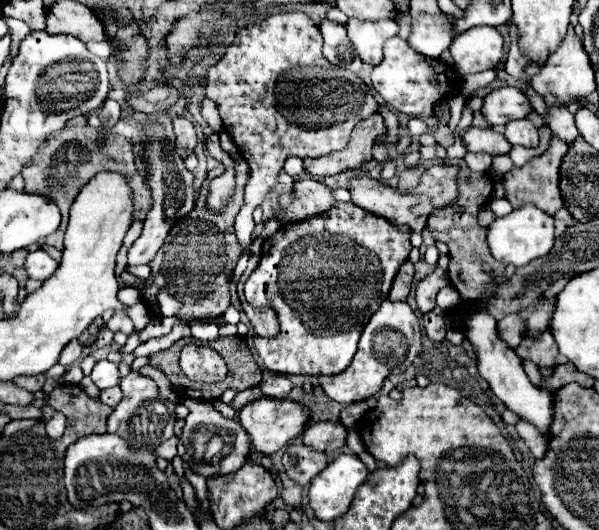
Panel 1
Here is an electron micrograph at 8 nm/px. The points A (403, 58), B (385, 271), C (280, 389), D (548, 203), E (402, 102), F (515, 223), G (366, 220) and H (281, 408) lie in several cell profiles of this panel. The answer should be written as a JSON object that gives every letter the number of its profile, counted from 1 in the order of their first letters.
{"A":1,"B":2,"C":3,"D":4,"E":1,"F":5,"G":2,"H":6}

